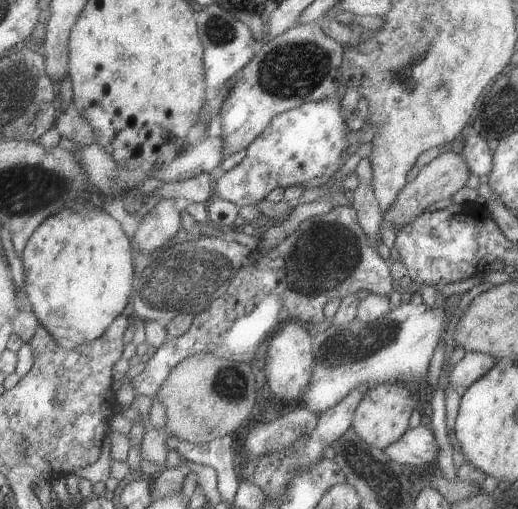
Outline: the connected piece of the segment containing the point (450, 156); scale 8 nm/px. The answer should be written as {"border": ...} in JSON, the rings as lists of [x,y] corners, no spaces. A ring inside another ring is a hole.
{"border":[[[454,151],[438,154],[426,165],[419,168],[417,175],[404,184],[392,203],[383,211],[381,217],[383,222],[392,223],[395,228],[400,229],[420,214],[424,213],[426,207],[441,199],[450,198],[458,189],[464,187],[469,175],[468,168],[459,153]]]}

